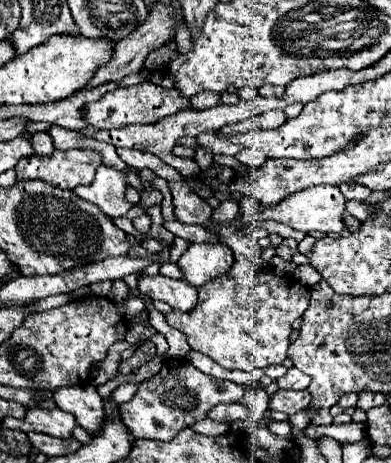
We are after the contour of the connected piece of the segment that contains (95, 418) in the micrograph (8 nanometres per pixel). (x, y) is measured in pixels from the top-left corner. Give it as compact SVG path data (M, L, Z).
M92 383L54 391L54 403L62 411L72 413L76 423L88 433L96 433L104 423L104 399L96 393Z

